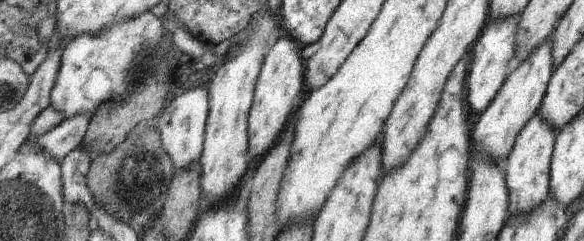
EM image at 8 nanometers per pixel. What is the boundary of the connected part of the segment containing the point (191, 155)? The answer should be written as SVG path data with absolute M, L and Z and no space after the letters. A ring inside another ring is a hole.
M196 81L196 84L194 89L188 89L182 95L178 95L166 109L158 114L159 121L156 129L159 131L162 147L171 157L176 171L190 167L194 161L199 161L202 155L210 101L208 101L206 83Z

